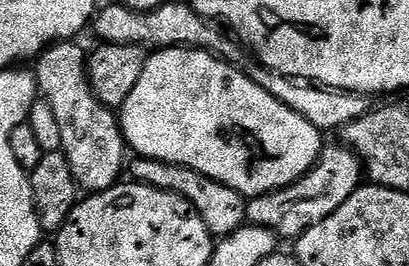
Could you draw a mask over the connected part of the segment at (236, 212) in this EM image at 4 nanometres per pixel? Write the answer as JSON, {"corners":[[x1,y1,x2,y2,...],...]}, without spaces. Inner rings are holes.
{"corners":[[141,156,130,161,129,176,132,181,183,196,197,210,197,214,201,214,212,237,222,238,233,234,237,229,244,227,247,220,247,200,241,193,197,170,189,170,189,166,177,166,173,162,150,160]]}

